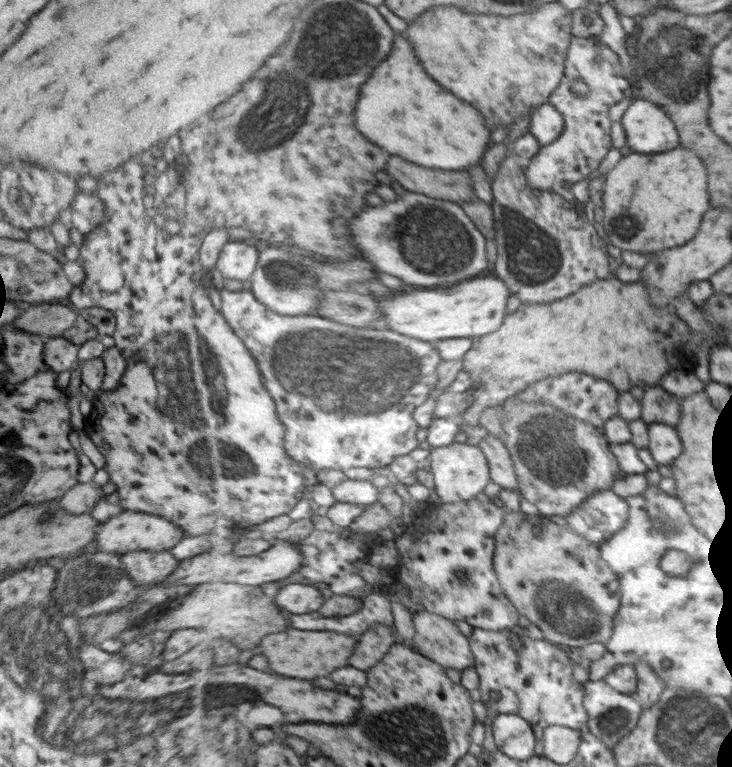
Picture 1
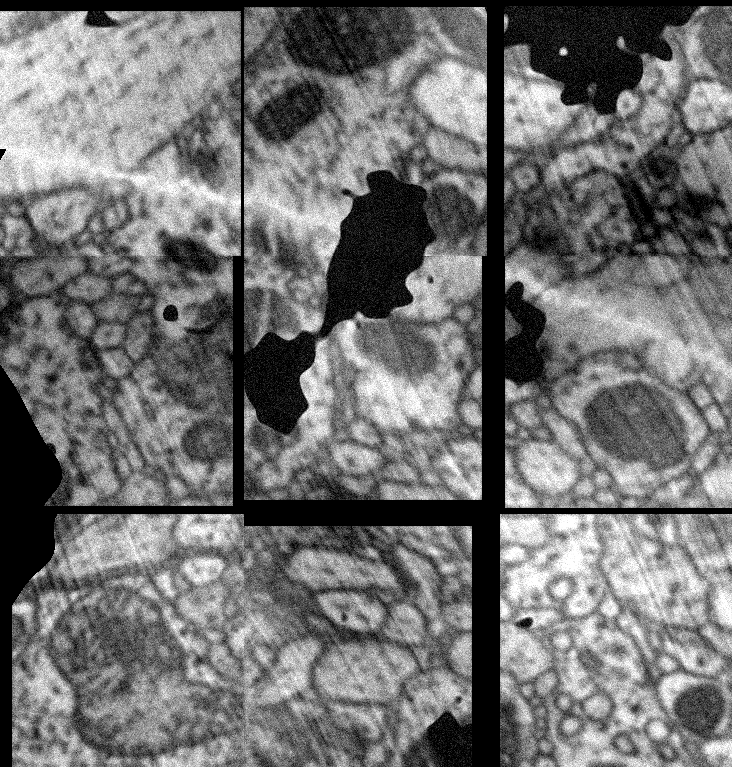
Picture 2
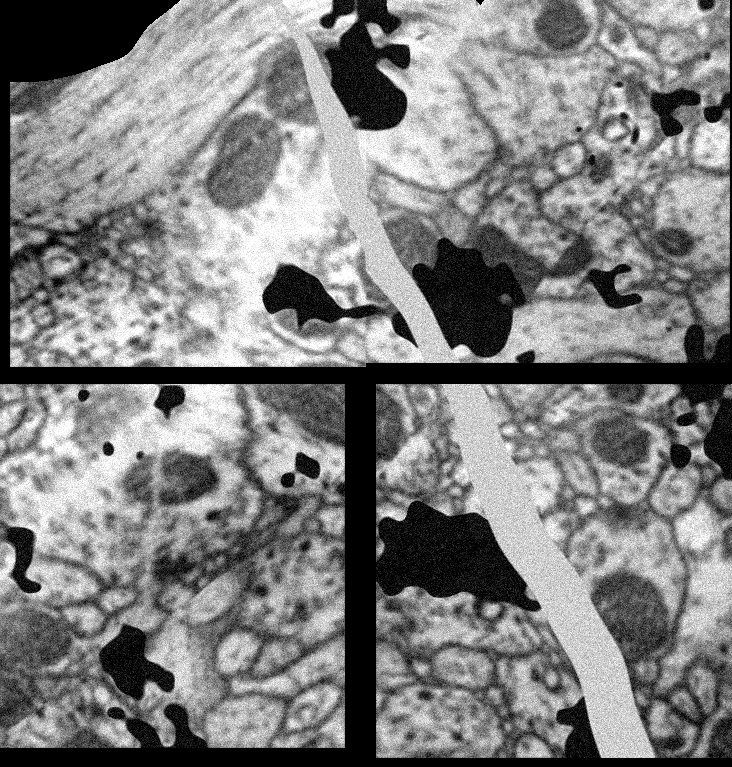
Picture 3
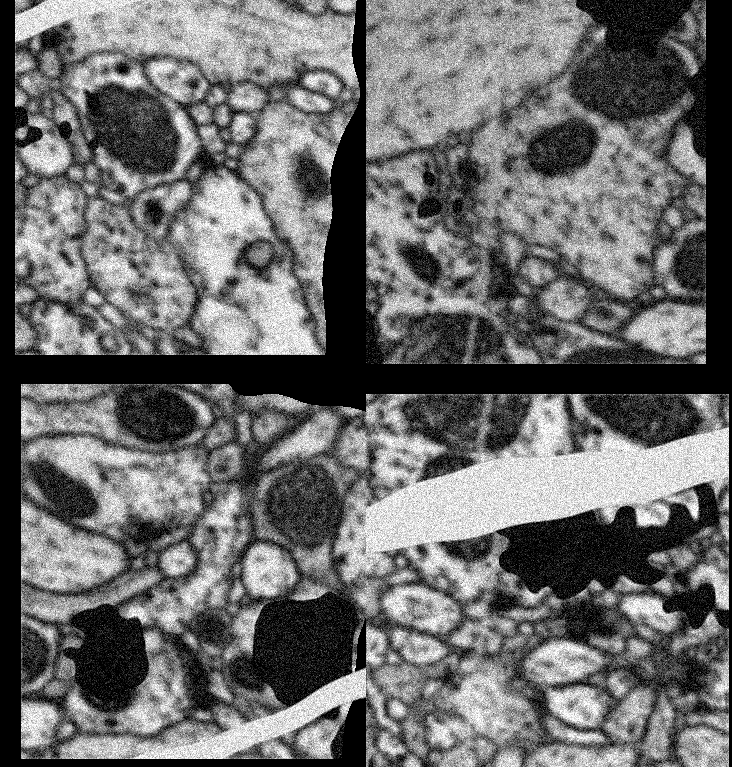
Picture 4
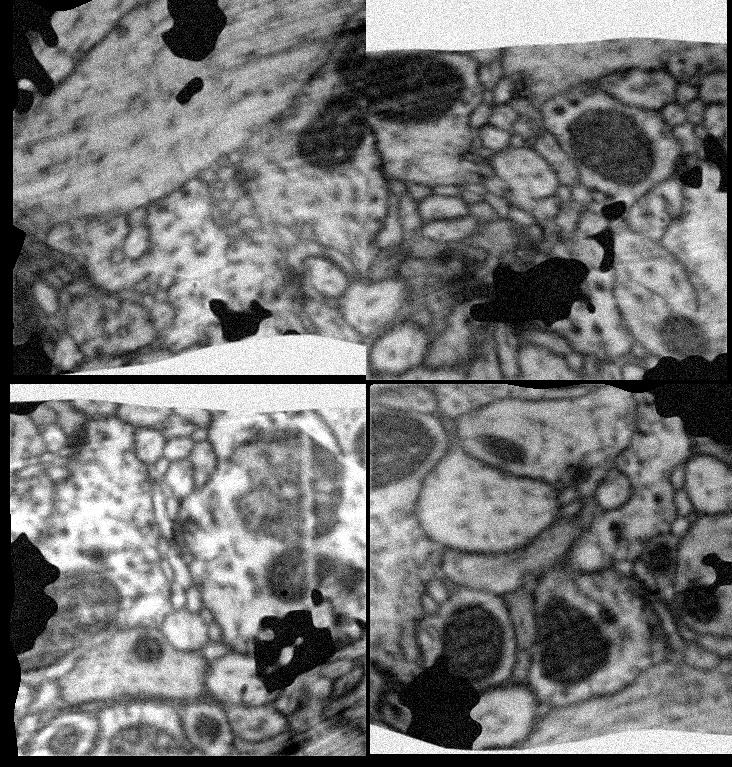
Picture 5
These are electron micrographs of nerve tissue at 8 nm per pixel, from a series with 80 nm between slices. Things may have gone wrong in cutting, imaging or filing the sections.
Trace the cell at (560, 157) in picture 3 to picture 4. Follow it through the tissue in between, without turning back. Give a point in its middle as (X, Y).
(179, 561)

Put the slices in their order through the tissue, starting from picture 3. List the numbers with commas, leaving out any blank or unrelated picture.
3, 1, 5, 4, 2

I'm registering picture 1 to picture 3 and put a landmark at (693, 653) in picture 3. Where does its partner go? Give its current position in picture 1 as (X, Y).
(632, 640)

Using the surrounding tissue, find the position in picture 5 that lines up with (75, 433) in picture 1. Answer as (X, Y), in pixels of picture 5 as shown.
(161, 548)

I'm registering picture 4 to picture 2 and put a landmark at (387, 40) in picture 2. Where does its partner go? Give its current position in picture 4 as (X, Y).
(660, 95)

